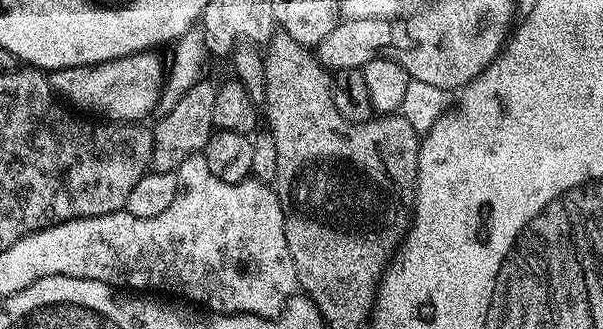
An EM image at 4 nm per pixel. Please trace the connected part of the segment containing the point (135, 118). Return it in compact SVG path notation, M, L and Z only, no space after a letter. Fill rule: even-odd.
M143 52L101 62L95 66L51 70L48 74L50 86L55 95L75 111L85 112L108 122L138 124L146 120L142 118L155 111L158 95L163 88L164 62L156 55L154 52Z

